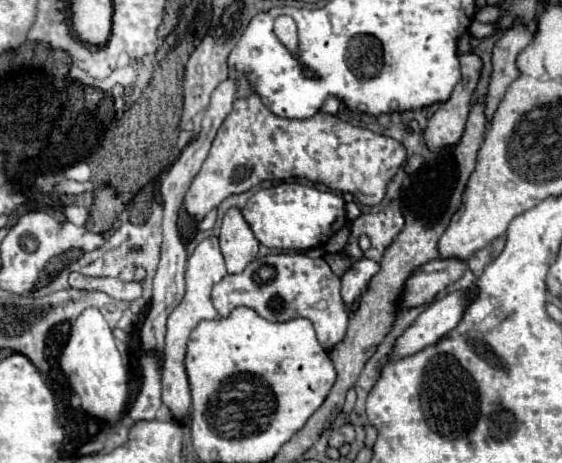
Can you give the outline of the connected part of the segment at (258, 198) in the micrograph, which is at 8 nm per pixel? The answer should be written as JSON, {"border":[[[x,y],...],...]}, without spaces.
{"border":[[[276,183],[254,193],[242,209],[254,237],[264,247],[274,249],[314,249],[322,247],[332,233],[346,225],[344,199],[333,191],[318,191],[300,183]]]}

